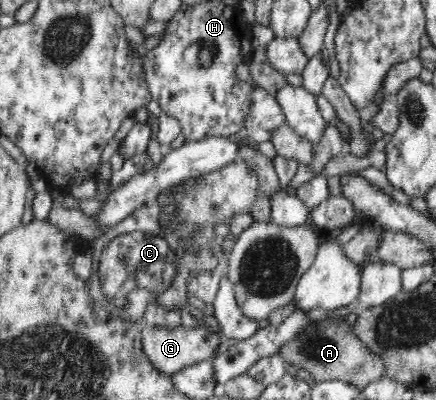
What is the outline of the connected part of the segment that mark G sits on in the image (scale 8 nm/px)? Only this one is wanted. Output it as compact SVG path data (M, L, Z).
M180 324L177 328L154 328L146 325L140 337L142 352L159 372L169 376L202 360L213 358L213 352L223 339L218 334L212 336L208 327L188 328L186 330Z

